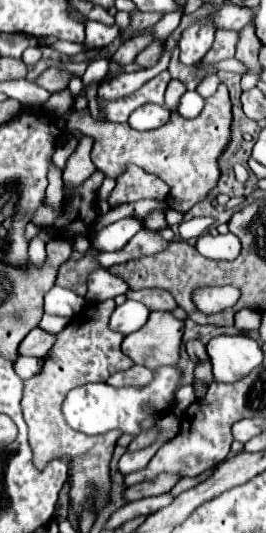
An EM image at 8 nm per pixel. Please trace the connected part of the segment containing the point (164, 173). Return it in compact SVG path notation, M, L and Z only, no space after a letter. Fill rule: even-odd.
M224 84L218 86L216 94L206 98L204 110L200 116L186 120L180 114L172 114L170 120L158 128L148 132L132 130L128 124L116 124L106 120L92 120L90 110L70 110L66 116L62 116L64 130L78 130L82 134L94 136L94 148L92 148L92 162L98 170L102 170L110 178L118 178L126 164L138 164L146 172L158 176L170 186L170 206L178 212L188 212L194 204L204 200L208 192L214 188L214 184L220 178L218 168L218 156L230 142L230 98L228 88Z

